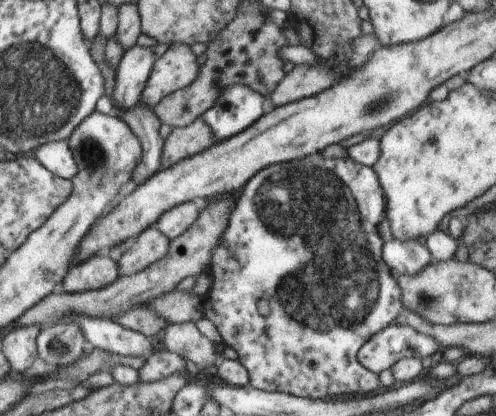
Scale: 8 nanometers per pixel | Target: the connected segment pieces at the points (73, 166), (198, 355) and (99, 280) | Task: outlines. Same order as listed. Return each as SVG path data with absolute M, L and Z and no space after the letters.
M66 141L44 144L35 150L35 158L55 176L72 179L79 173L78 162Z
M194 322L169 324L165 330L164 346L169 352L193 362L200 370L218 364L221 353L216 350L217 344L207 338L207 333L203 335Z
M92 256L71 266L62 282L64 290L74 294L105 288L118 278L117 263L110 256Z

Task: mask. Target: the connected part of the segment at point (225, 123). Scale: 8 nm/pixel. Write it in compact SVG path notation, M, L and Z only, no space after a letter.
M232 84L202 118L212 129L215 142L224 142L257 123L264 115L262 104L262 94L244 84Z

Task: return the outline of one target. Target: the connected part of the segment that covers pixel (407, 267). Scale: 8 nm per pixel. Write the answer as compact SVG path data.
M393 239L382 244L382 252L384 264L395 275L418 274L418 270L422 272L432 262L428 248L419 240L400 242Z

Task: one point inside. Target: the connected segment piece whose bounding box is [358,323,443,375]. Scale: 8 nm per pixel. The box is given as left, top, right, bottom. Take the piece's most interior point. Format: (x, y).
(396, 342)

